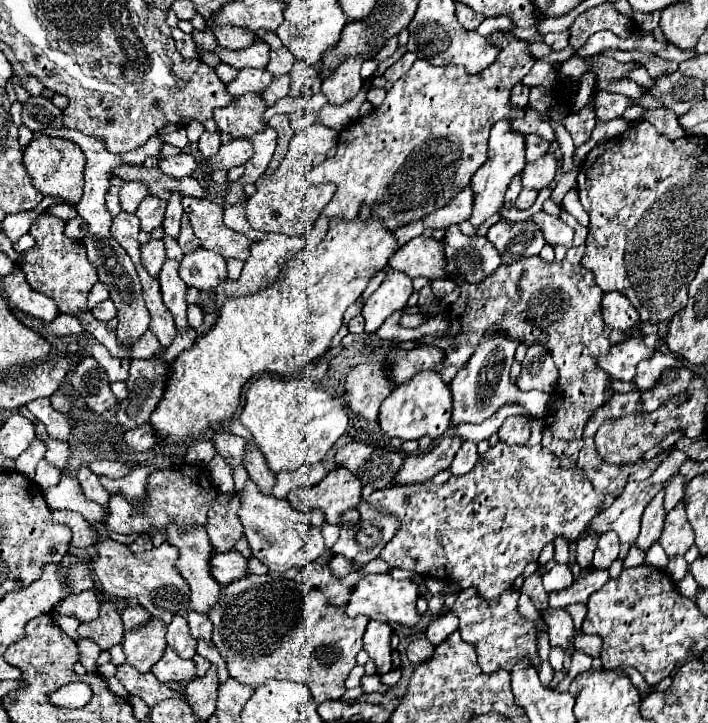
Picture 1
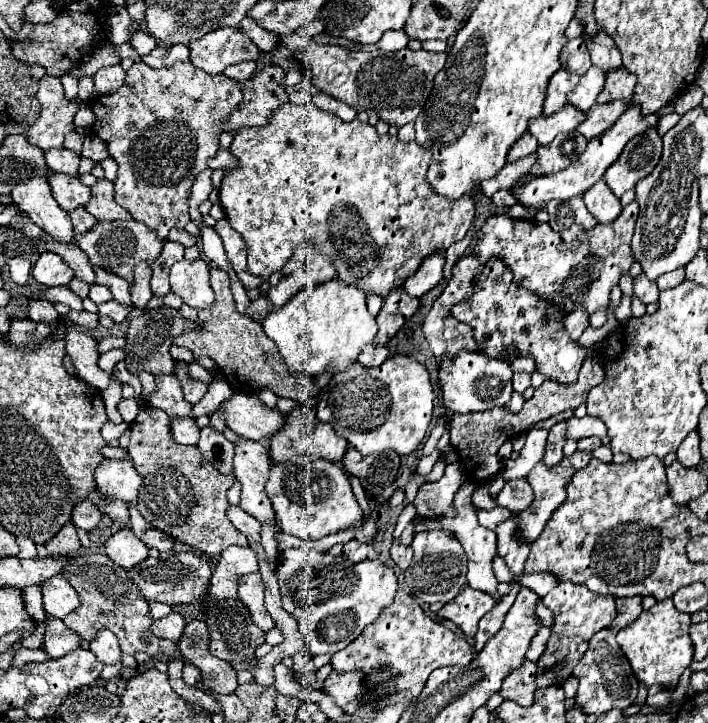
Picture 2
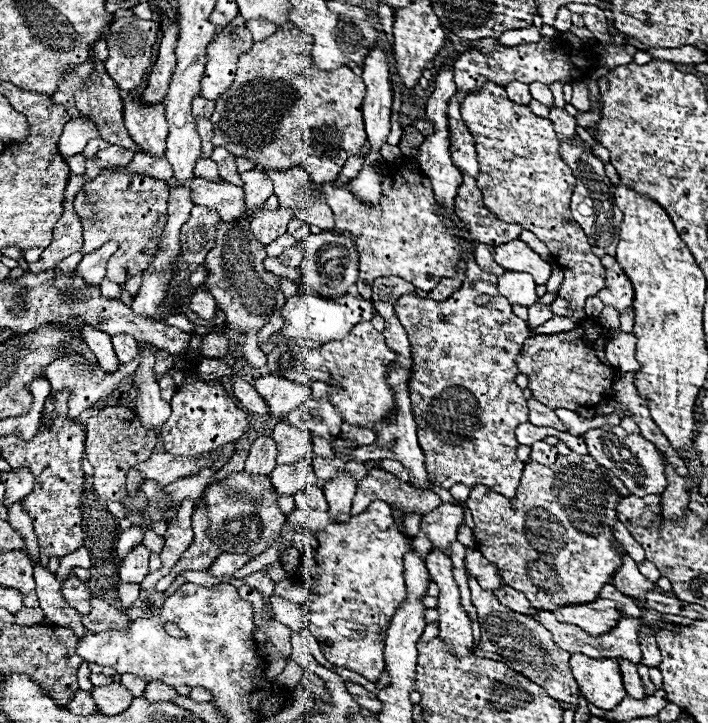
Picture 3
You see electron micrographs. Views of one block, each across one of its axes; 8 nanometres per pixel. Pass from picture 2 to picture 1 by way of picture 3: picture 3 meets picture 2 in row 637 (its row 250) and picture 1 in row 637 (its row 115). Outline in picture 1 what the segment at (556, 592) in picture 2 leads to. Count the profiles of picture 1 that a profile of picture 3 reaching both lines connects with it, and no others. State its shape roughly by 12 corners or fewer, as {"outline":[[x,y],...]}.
{"outline":[[462,590],[450,612],[484,672],[522,656],[538,668],[536,626],[504,590],[480,602]]}

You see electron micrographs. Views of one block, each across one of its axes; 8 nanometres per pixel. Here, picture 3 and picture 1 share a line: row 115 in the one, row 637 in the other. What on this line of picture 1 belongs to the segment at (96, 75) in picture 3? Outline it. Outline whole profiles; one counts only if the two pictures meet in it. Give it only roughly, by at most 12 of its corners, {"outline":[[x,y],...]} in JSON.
{"outline":[[102,602],[96,622],[80,624],[80,638],[102,650],[122,642],[122,616]]}

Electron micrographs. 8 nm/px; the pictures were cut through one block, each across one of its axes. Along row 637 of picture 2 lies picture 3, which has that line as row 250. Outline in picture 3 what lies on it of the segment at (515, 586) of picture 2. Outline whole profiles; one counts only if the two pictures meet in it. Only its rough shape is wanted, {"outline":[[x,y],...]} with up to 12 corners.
{"outline":[[478,244],[476,262],[496,276],[504,272],[492,256],[492,246]]}

